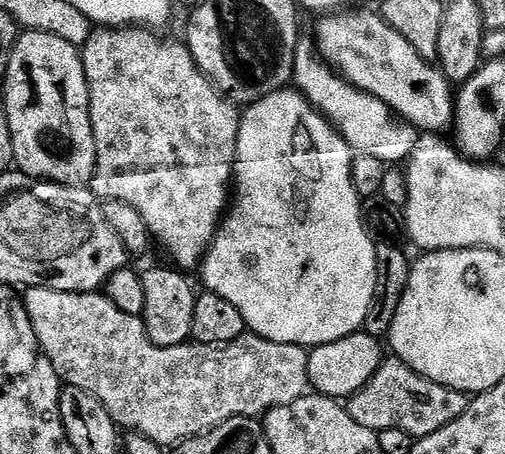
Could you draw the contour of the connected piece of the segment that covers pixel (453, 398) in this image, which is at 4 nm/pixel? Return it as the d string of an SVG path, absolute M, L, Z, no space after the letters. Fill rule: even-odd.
M385 358L376 376L347 404L348 411L366 429L377 433L402 430L411 437L429 435L457 419L467 409L469 396L462 391L438 385L406 366L401 359Z

